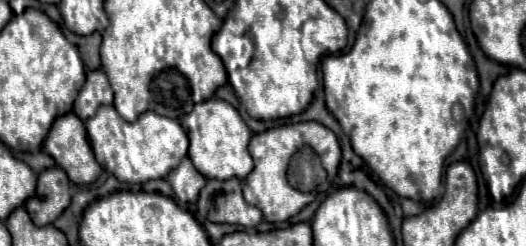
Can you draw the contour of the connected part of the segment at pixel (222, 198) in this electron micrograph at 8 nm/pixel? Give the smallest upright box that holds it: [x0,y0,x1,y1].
[198,179,262,227]

